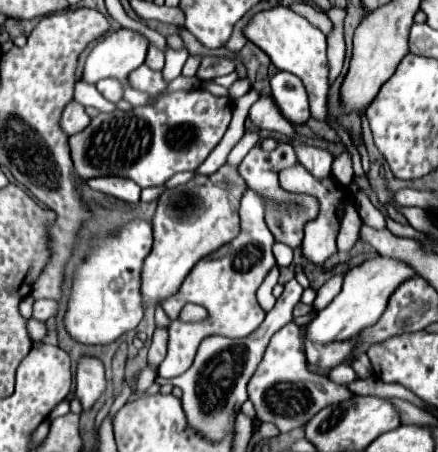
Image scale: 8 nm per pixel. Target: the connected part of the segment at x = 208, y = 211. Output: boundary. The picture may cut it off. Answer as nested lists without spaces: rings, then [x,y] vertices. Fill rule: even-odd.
[[[223,165],[213,175],[195,175],[189,183],[165,189],[159,197],[157,213],[153,217],[153,249],[147,255],[141,271],[141,305],[157,307],[163,299],[177,293],[193,265],[205,255],[217,251],[221,245],[233,241],[239,227],[239,199],[247,189],[245,181],[237,173]]]

